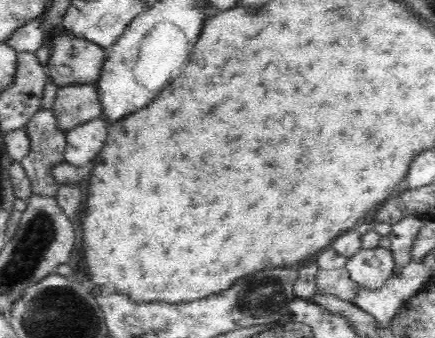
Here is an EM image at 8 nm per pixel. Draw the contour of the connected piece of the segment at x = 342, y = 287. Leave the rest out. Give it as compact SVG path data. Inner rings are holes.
M347 267L337 270L319 268L315 286L319 294L333 294L351 303L355 303L355 298L361 290L361 285L353 280Z

